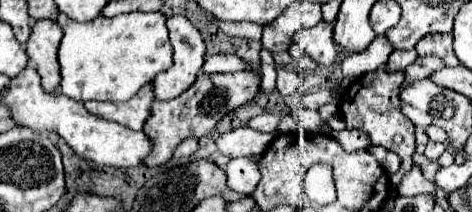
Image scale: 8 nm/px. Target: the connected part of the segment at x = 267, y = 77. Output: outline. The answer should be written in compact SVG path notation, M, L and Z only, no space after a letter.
M262 48L261 58L261 88L266 94L276 89L277 72L274 67L274 59L268 50Z

